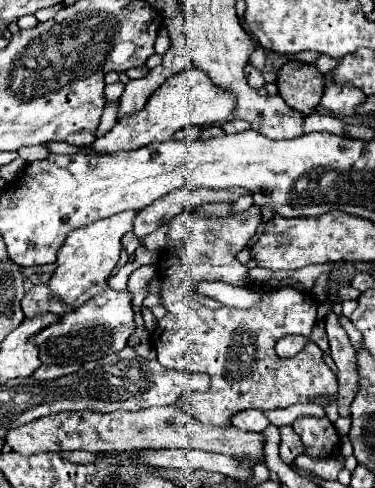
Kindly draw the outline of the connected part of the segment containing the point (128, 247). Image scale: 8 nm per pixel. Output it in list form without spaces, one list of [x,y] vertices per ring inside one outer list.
[[[131,231],[125,234],[121,240],[123,248],[129,255],[131,260],[134,260],[134,253],[138,247],[140,247],[140,242],[136,235]]]

